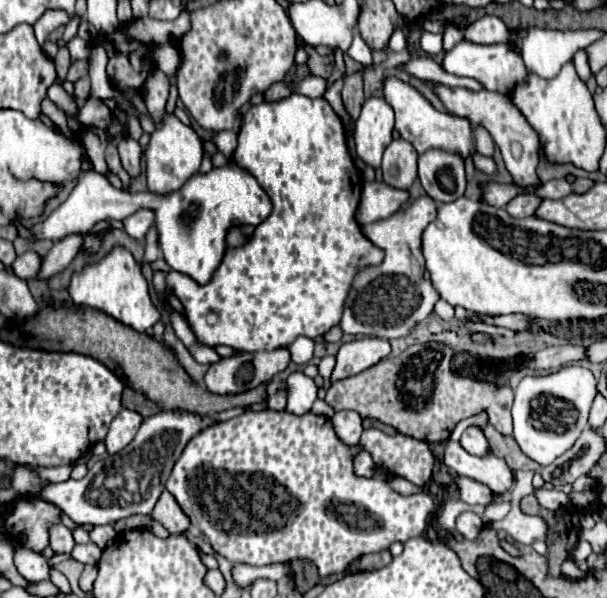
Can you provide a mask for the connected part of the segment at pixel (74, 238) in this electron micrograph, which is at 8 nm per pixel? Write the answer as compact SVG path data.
M68 234L64 238L60 238L52 246L52 250L44 256L42 270L40 270L38 276L44 278L44 280L48 280L52 274L64 270L72 262L72 258L78 254L78 250L82 248L82 244L84 244L84 234Z

